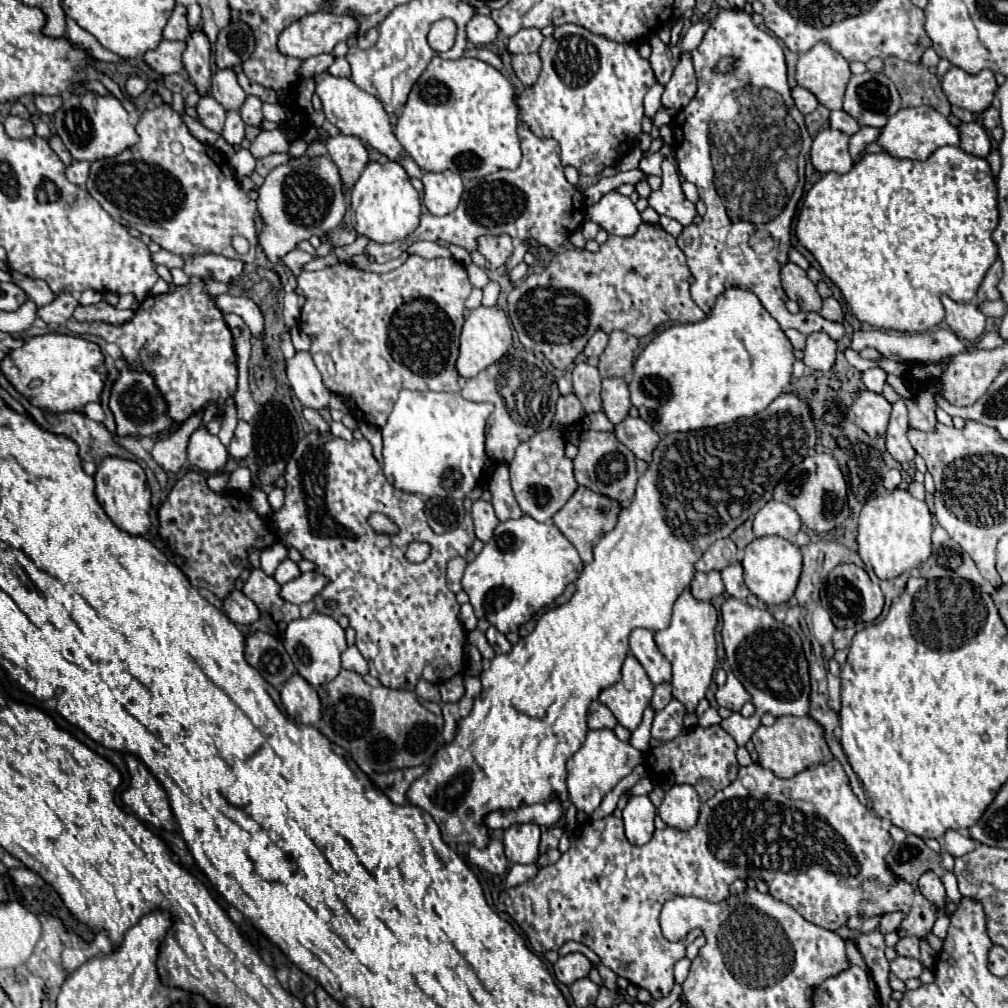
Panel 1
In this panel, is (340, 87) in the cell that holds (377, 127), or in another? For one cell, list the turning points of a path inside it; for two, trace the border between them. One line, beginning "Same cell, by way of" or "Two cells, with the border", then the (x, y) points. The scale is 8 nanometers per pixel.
Same cell, by way of (375, 129), (368, 122), (357, 113)

